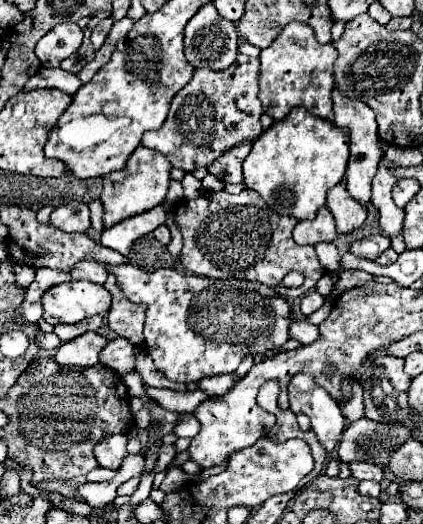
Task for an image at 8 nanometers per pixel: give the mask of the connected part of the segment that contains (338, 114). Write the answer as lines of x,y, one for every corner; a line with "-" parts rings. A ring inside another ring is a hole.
339,88
333,90
333,112
335,112
335,124
345,126
351,130
351,158
347,166
347,188
353,198
359,202
367,204
369,202
369,192
371,192
371,178
373,172
377,172
377,162
381,158
381,148
379,148
379,136
377,136
377,122
375,122
375,112
365,106
361,100
347,98

